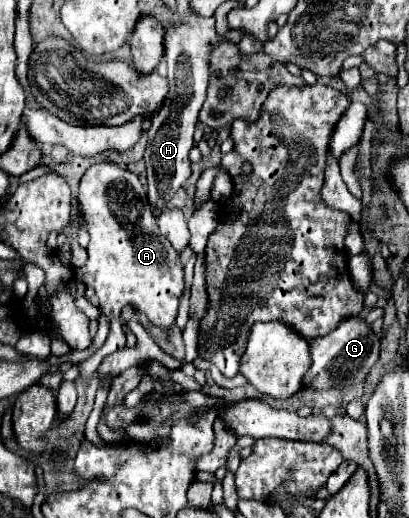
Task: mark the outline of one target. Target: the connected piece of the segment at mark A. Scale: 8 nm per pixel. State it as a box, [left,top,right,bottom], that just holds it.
[77,164,185,332]

